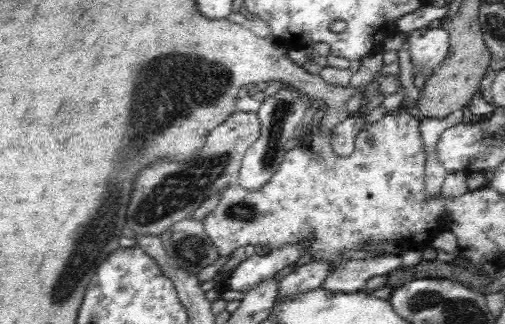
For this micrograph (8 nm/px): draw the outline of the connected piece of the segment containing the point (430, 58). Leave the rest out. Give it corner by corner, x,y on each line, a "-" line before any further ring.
446,28
418,29
409,32
407,49
411,54
414,72
422,72
428,76
448,52
448,31

